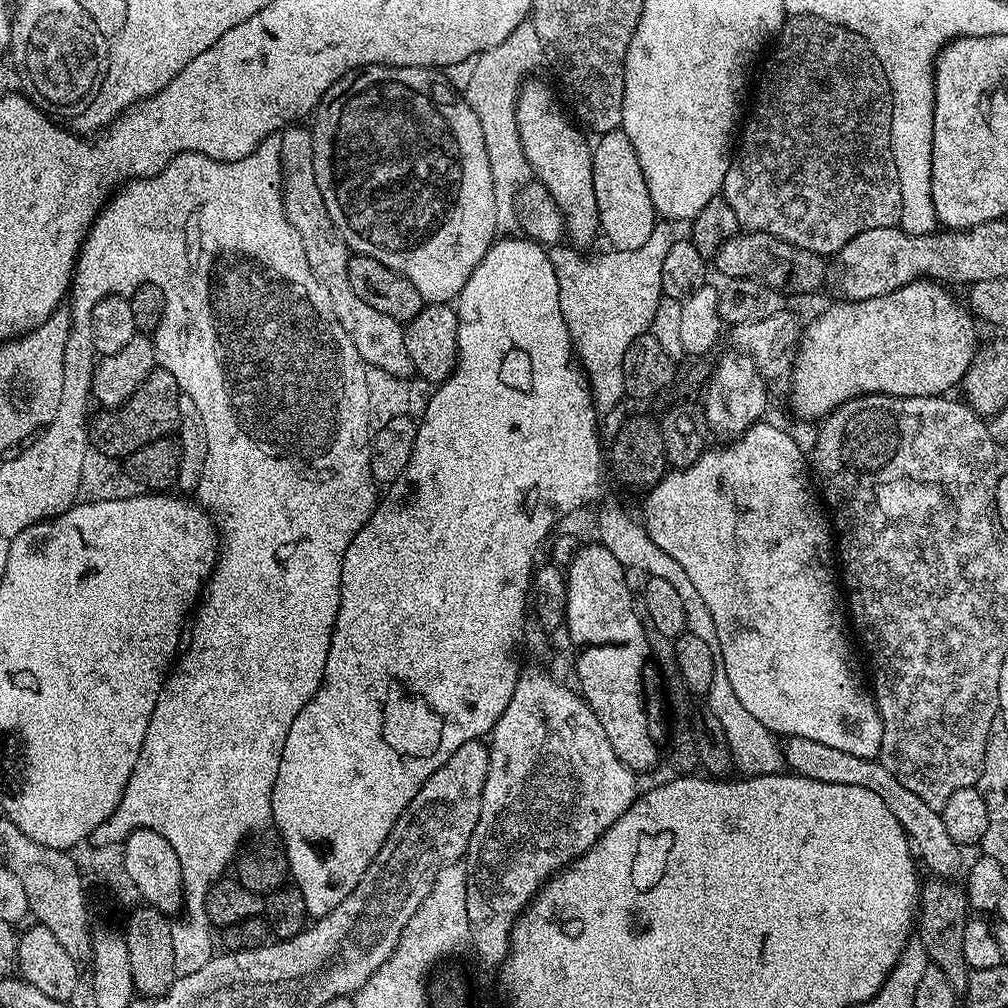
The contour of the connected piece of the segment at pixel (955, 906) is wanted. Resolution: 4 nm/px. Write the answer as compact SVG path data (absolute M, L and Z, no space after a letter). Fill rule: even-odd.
M952 882L925 883L920 890L920 906L918 909L918 942L926 950L929 961L950 978L950 986L958 994L963 994L968 985L970 971L963 957L962 938L965 937L966 926L970 919L967 895L960 892Z

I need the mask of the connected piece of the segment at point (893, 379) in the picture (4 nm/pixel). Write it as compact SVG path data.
M927 278L915 280L885 296L866 298L865 300L844 300L839 302L840 304L832 304L821 316L814 317L809 324L805 323L800 333L800 345L796 351L796 361L793 362L790 373L792 408L800 415L797 417L804 422L823 421L824 417L830 415L835 408L859 396L943 396L951 393L951 388L955 384L957 387L963 381L970 362L976 356L978 341L976 341L977 321L974 319L973 313L962 304L960 308L959 302L947 290L949 291L943 283L935 280Z

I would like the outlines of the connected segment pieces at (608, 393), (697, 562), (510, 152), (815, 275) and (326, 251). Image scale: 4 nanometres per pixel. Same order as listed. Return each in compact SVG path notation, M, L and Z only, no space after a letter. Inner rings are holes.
M657 223L656 230L650 234L650 238L646 238L646 246L626 251L612 248L604 254L588 258L575 247L566 244L549 247L551 264L554 266L555 277L558 278L559 309L572 339L573 353L588 378L588 387L592 390L592 402L597 413L604 414L611 408L618 407L620 400L625 399L622 362L626 358L626 350L630 350L630 342L634 342L634 338L645 335L651 329L654 310L658 310L660 305L662 261L666 258L674 239L672 228L671 223Z
M761 422L750 426L743 436L725 443L728 444L725 448L709 447L698 458L698 462L690 466L665 472L660 481L647 489L645 496L648 497L644 500L642 523L654 546L658 546L658 550L666 550L666 554L670 554L670 558L674 558L678 566L686 570L686 578L690 578L690 582L694 582L694 590L698 590L698 598L706 602L710 618L714 618L718 660L726 670L726 678L730 678L730 687L738 697L738 702L742 702L742 706L746 706L746 710L750 710L750 714L754 714L754 718L758 718L758 722L776 733L777 737L814 738L814 742L834 746L834 750L846 750L846 754L858 754L858 758L875 760L879 757L882 746L882 718L876 709L873 693L856 684L852 677L848 636L844 633L846 608L842 603L842 588L838 583L838 560L834 555L834 528L830 523L829 513L822 507L818 496L816 501L815 494L808 489L808 476L804 473L806 453L800 449L798 442L794 442L794 438L790 438L787 430L768 423Z
M530 20L519 24L506 41L479 54L476 71L468 88L462 92L467 104L474 110L482 126L486 142L487 160L490 162L491 180L494 182L495 226L497 235L513 237L519 231L516 214L516 195L531 181L529 160L522 150L516 122L516 102L524 81L540 64L543 65L544 47Z
M747 230L725 240L714 257L715 271L717 268L724 278L758 280L767 288L774 288L777 292L783 292L789 297L804 296L807 292L818 291L828 276L828 268L824 264L827 264L825 257L818 255L817 252L795 248L790 242L779 240L765 232Z
M289 126L283 129L280 136L280 157L284 167L284 183L282 191L284 194L284 213L294 230L302 238L302 246L306 250L306 262L310 262L310 270L326 286L326 294L330 294L330 306L334 306L336 323L342 326L342 330L350 338L352 348L362 354L362 358L368 364L378 366L378 370L386 370L386 374L397 376L399 380L407 381L413 375L410 354L406 350L406 338L404 337L405 325L399 320L390 318L390 314L382 314L382 310L374 310L370 302L362 302L358 294L354 294L354 286L350 286L348 277L348 257L350 249L348 243L338 234L334 222L330 218L330 210L326 210L326 202L322 202L322 190L318 190L318 178L314 174L314 142L312 133L304 126Z

